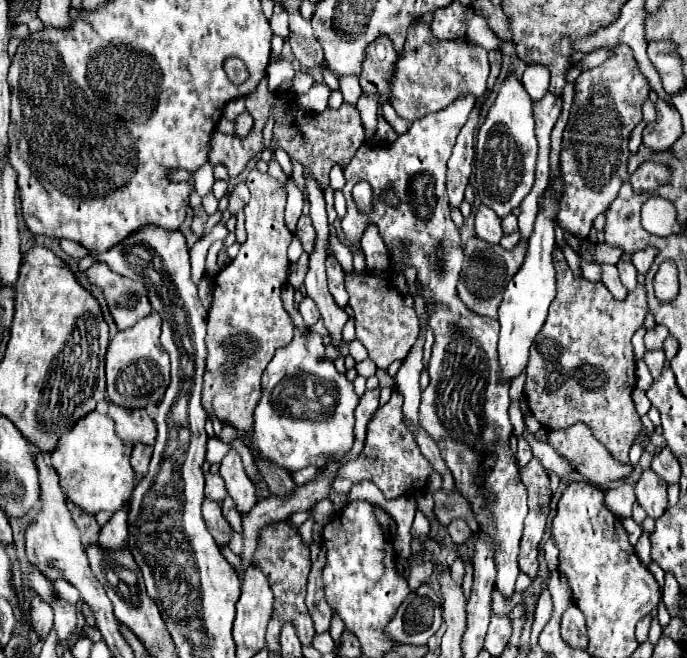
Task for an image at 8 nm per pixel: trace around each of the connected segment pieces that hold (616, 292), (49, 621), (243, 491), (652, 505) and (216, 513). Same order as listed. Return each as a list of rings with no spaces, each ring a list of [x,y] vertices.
[[[602,265],[602,267],[604,267],[604,279],[602,279],[602,283],[604,283],[606,289],[614,295],[614,299],[624,301],[626,295],[628,295],[628,291],[626,291],[626,287],[620,283],[620,279],[618,279],[618,269],[616,269],[616,265]]]
[[[38,595],[30,603],[30,621],[32,621],[32,627],[34,627],[34,631],[38,633],[40,639],[44,639],[54,625],[52,607],[48,603],[44,603]]]
[[[230,447],[228,455],[220,463],[220,475],[226,481],[228,495],[236,501],[236,509],[246,515],[256,505],[256,487],[252,479],[246,475],[240,453]]]
[[[646,469],[636,483],[636,501],[654,519],[664,515],[664,511],[668,507],[666,487],[668,487],[668,483],[662,477],[658,477],[652,469]]]
[[[204,499],[204,503],[202,503],[202,515],[204,515],[206,527],[212,533],[212,537],[216,539],[216,543],[218,545],[226,545],[228,539],[230,539],[232,527],[228,525],[228,521],[222,515],[222,505],[218,501]]]

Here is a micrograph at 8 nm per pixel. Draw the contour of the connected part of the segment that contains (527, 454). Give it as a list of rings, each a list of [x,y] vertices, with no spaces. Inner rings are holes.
[[[518,437],[518,449],[516,449],[516,459],[518,459],[518,467],[524,469],[528,465],[528,461],[532,459],[532,451],[530,445],[524,437]]]

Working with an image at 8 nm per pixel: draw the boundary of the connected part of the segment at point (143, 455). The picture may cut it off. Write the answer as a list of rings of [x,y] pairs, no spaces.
[[[134,443],[130,461],[132,461],[132,469],[136,471],[136,475],[144,475],[148,471],[148,463],[152,457],[152,447],[144,445],[144,443]]]

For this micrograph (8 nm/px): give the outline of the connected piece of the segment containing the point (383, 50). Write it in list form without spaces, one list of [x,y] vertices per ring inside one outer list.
[[[380,35],[374,43],[368,45],[360,73],[360,85],[364,93],[380,93],[382,101],[388,99],[388,83],[394,71],[396,57],[398,53],[392,45],[392,39],[388,39],[386,35]]]

